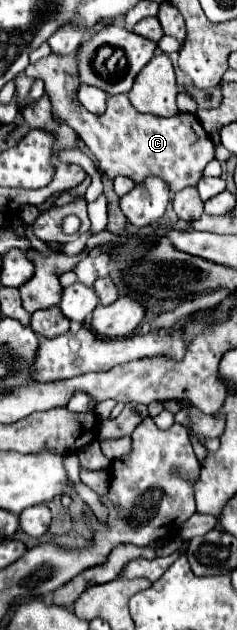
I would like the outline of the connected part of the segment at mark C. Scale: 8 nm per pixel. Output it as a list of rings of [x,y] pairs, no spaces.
[[[77,52],[59,56],[49,54],[39,62],[31,64],[25,74],[35,80],[45,82],[45,94],[49,96],[53,120],[59,124],[71,126],[77,136],[87,144],[87,148],[97,158],[101,172],[109,178],[117,174],[131,178],[136,184],[149,176],[157,176],[169,184],[171,192],[179,192],[187,186],[195,186],[203,176],[205,166],[211,162],[211,152],[215,152],[213,140],[201,128],[193,114],[177,116],[153,116],[137,112],[127,96],[109,98],[107,112],[103,116],[91,114],[77,100],[77,82],[79,82],[79,56]]]

